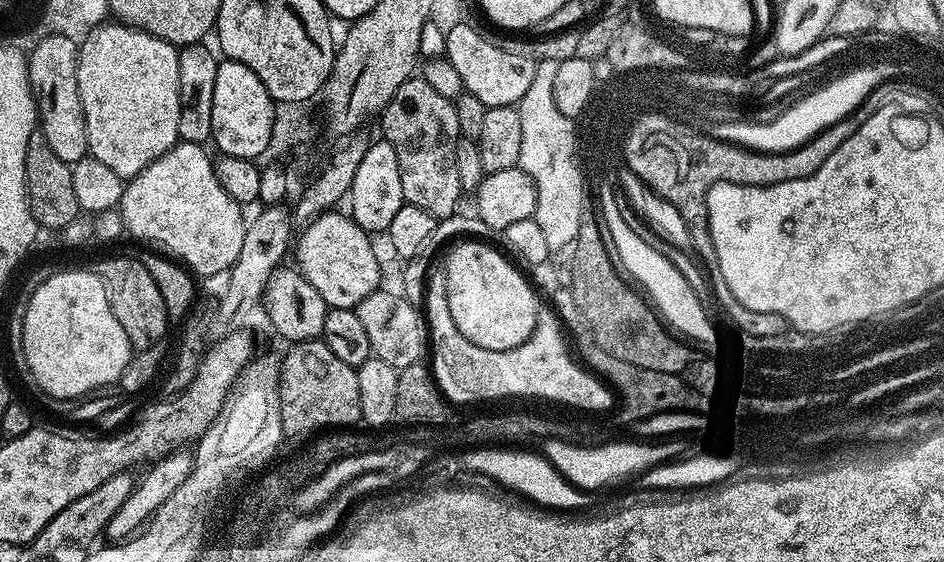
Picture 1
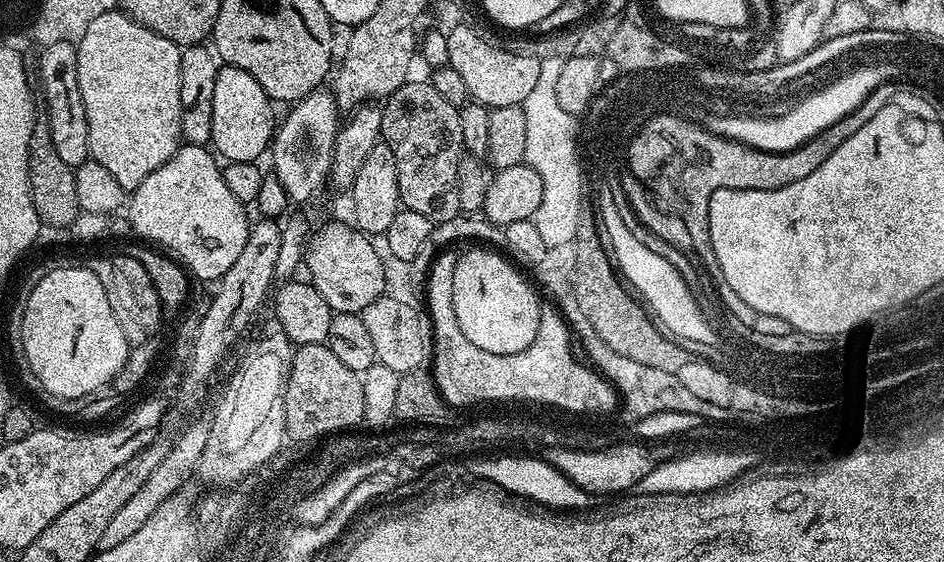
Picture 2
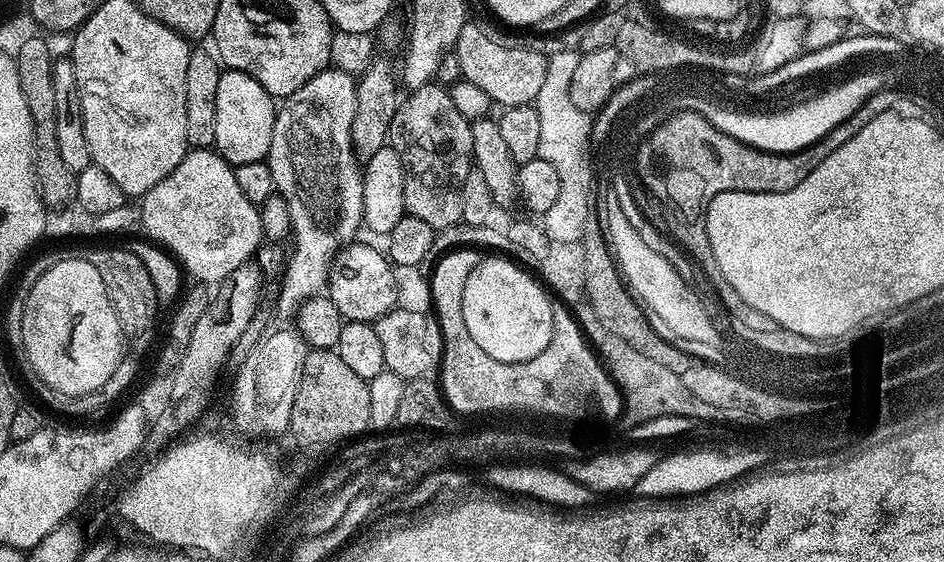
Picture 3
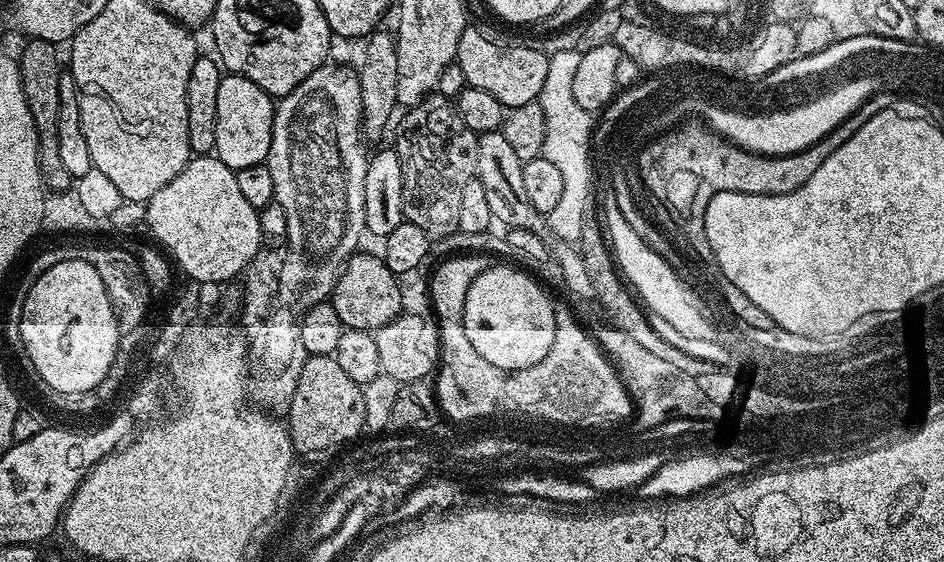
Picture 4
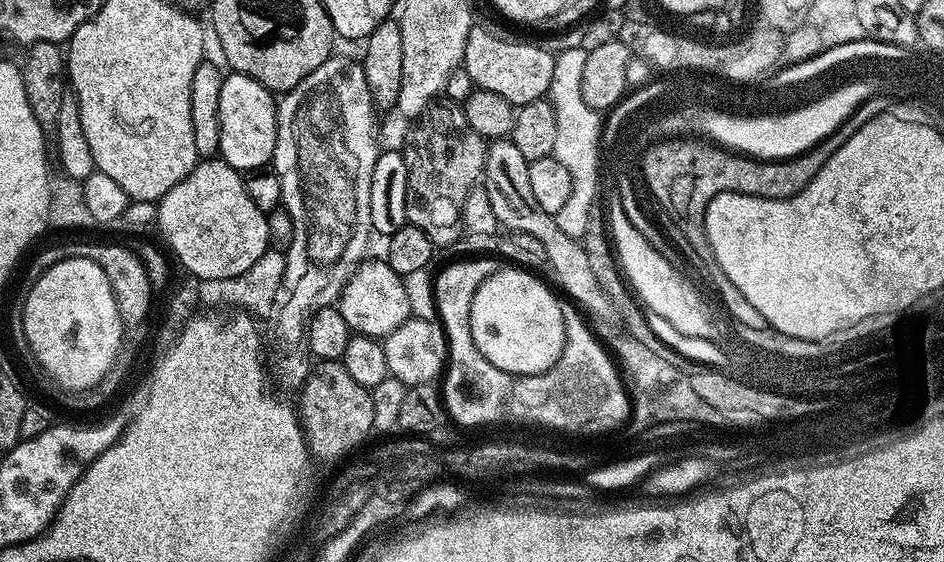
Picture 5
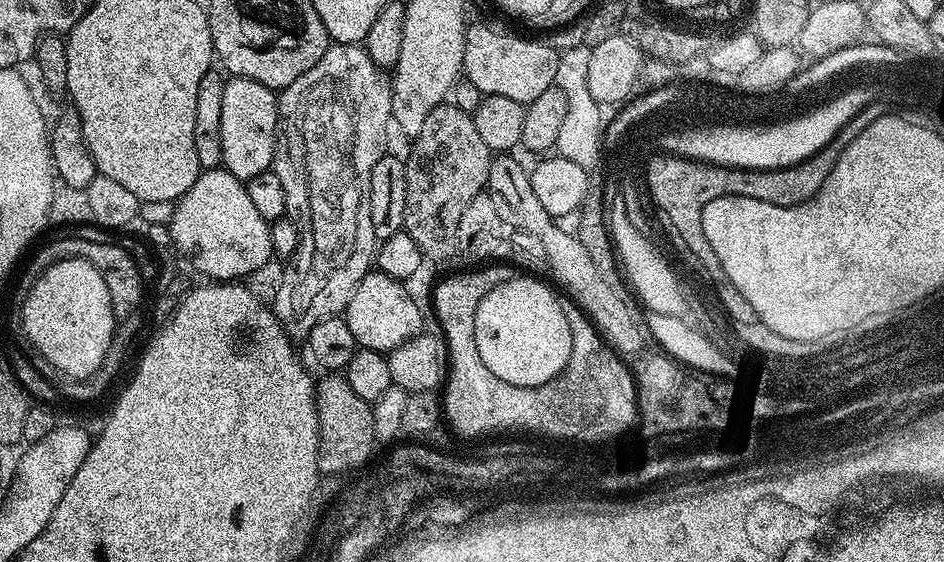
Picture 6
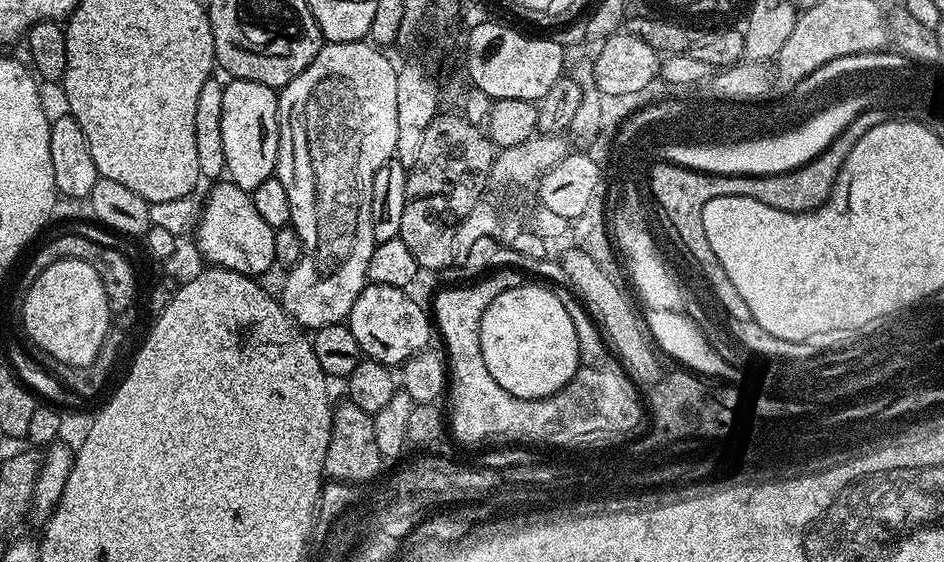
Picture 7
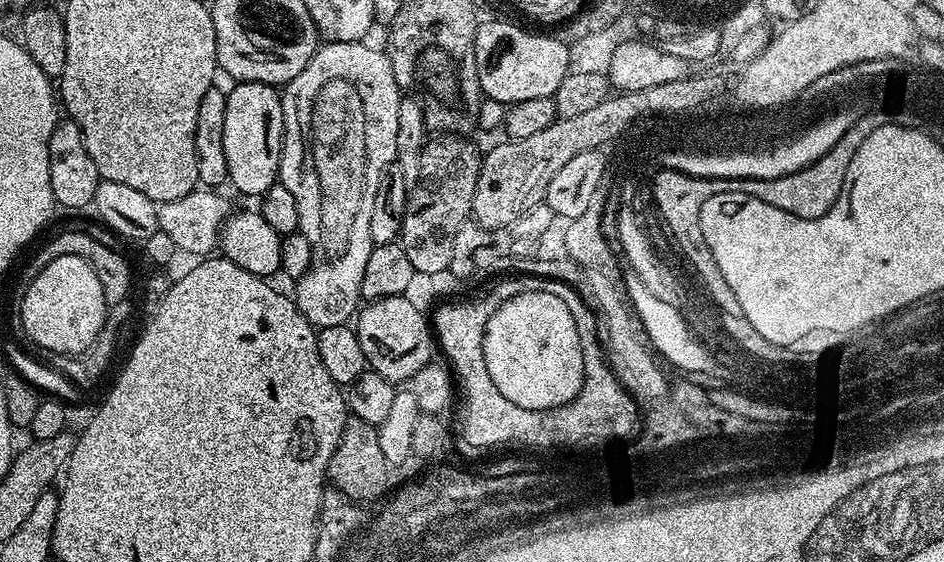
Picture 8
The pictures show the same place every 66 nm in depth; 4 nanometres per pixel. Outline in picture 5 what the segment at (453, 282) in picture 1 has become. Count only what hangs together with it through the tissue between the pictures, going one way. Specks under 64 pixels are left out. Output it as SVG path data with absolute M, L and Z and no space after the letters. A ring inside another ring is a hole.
M501 267L492 277L484 280L473 296L470 304L470 333L474 346L481 350L488 348L528 348L528 360L510 360L503 363L504 371L510 375L540 375L548 372L564 348L564 315L557 293L547 288L536 276L523 272L520 268Z

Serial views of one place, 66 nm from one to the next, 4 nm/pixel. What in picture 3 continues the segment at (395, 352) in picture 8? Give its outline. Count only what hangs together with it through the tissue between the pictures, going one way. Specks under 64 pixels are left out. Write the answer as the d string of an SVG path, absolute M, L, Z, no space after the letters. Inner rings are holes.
M349 242L333 257L327 272L326 295L332 299L345 321L375 322L396 304L396 288L392 282L393 265L387 255L368 244Z

